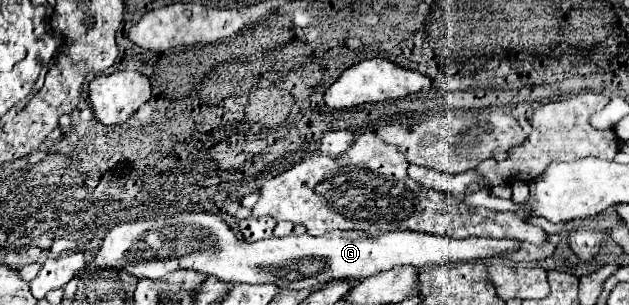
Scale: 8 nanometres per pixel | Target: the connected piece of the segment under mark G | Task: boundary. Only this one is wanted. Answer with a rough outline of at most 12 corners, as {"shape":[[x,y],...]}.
{"shape":[[214,213],[110,229],[92,259],[306,289],[490,259],[516,239],[334,231],[242,241]]}

